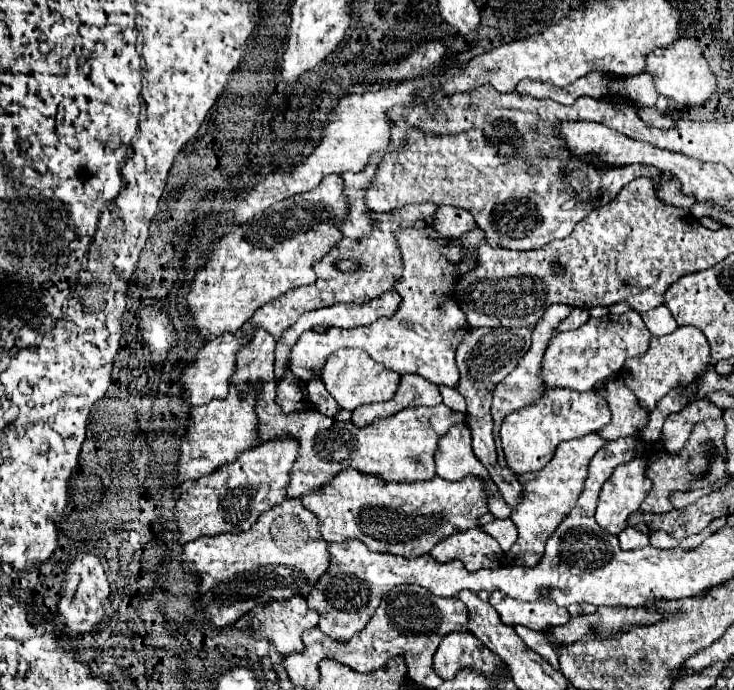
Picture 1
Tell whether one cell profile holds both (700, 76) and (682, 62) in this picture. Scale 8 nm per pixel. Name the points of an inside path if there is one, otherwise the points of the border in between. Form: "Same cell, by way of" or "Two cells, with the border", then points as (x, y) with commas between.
Same cell, by way of (700, 74)

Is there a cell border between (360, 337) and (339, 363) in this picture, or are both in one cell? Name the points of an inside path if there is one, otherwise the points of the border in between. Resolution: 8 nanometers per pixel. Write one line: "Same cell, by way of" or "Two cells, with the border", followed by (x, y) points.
Two cells, with the border (321, 378), (325, 363), (339, 349), (361, 348), (371, 356), (371, 359), (377, 361)

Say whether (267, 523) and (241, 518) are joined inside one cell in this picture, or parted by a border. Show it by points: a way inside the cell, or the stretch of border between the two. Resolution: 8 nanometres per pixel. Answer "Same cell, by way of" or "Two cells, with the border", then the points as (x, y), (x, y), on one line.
Two cells, with the border (184, 544), (202, 536), (215, 536), (221, 533), (239, 534), (244, 530), (249, 530), (261, 513), (268, 511), (272, 506), (282, 503), (288, 496)

